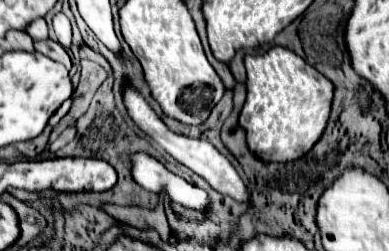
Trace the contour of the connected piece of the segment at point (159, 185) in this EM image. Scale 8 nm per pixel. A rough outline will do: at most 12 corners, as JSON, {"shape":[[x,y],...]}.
{"shape":[[135,153],[133,179],[151,193],[207,213],[209,195],[157,159]]}

